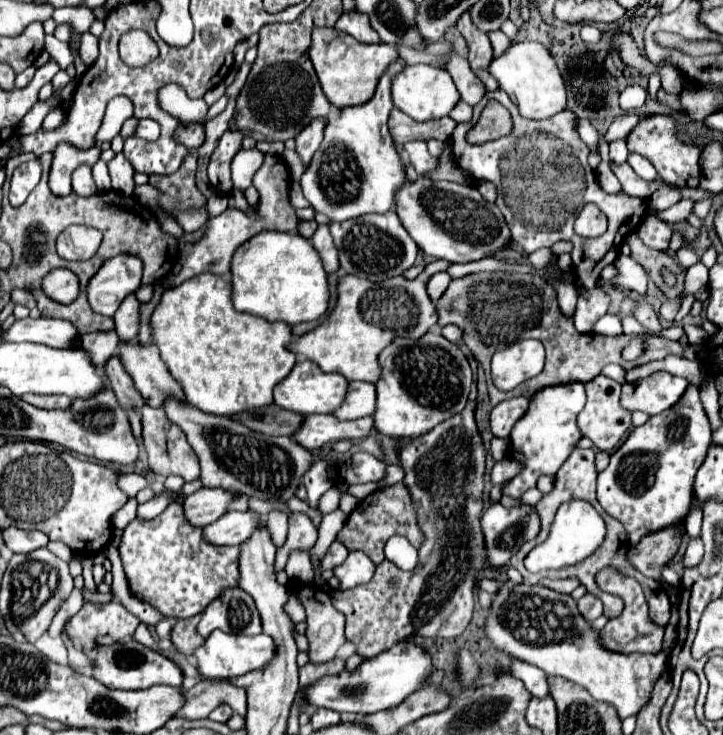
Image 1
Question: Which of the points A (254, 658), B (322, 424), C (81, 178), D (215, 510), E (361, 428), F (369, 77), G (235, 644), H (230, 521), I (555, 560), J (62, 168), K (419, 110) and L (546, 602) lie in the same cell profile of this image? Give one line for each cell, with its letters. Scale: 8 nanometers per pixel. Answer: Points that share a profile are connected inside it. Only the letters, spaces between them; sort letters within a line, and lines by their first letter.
A G
B E
C
D
F
H
I
J
K
L

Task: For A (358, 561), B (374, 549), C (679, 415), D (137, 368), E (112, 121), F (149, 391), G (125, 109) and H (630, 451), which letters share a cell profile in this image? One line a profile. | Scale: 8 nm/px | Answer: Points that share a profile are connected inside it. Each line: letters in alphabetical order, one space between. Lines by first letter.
A
B
C H
D F
E G

